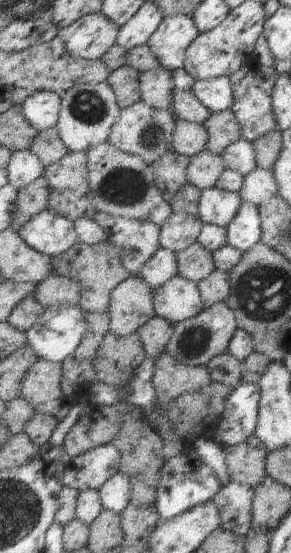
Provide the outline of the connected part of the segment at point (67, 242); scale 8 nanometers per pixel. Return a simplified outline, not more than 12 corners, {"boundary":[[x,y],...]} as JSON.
{"boundary":[[47,207],[18,228],[49,257],[80,241],[73,222]]}

